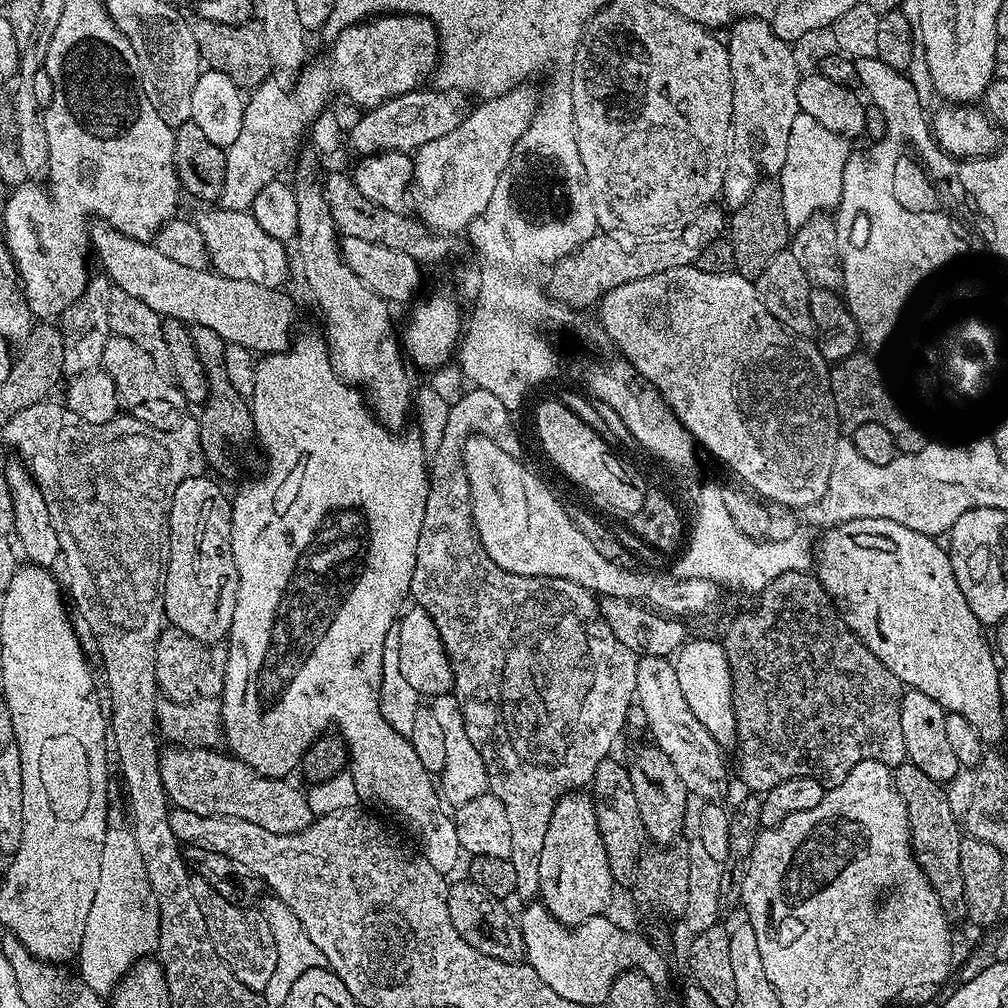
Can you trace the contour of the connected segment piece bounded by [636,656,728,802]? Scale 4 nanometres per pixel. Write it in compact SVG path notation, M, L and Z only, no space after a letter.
M642 656L637 659L636 665L638 666L638 682L636 683L636 700L638 701L638 708L644 711L644 720L648 723L648 728L652 731L655 747L662 750L662 754L666 754L666 758L670 758L670 762L674 762L674 770L678 770L678 778L682 778L682 782L688 787L689 793L693 797L701 796L701 801L704 802L716 802L721 798L720 795L728 788L728 772L724 769L724 756L725 753L722 751L720 744L708 733L706 728L698 722L698 718L694 718L693 712L690 710L690 705L686 703L686 697L682 694L682 686L678 682L678 674L676 673L676 665L671 659L662 656Z

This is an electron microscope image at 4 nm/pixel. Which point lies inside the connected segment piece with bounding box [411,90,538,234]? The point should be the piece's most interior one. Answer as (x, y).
(454, 176)

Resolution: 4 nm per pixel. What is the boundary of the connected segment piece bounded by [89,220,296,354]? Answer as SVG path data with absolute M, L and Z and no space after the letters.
M95 221L89 227L89 243L103 266L103 273L109 281L130 294L132 298L144 302L146 306L162 318L182 321L186 326L197 324L214 330L229 346L241 344L255 354L271 354L289 351L293 339L292 327L296 324L296 304L280 288L258 286L258 282L242 282L240 278L226 278L208 268L189 268L162 254L153 243L132 239L105 221Z

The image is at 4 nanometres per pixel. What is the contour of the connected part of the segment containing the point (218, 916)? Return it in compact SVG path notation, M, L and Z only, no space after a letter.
M193 876L192 893L202 909L202 918L206 918L208 933L214 942L218 958L222 958L222 962L230 966L238 982L242 982L250 990L263 993L266 982L270 982L270 974L274 974L274 966L278 962L274 934L270 934L270 926L263 911L256 909L255 912L252 906L222 898L222 894L218 894L218 890L214 890L214 886L210 886L210 882L206 882L206 878L201 876Z

